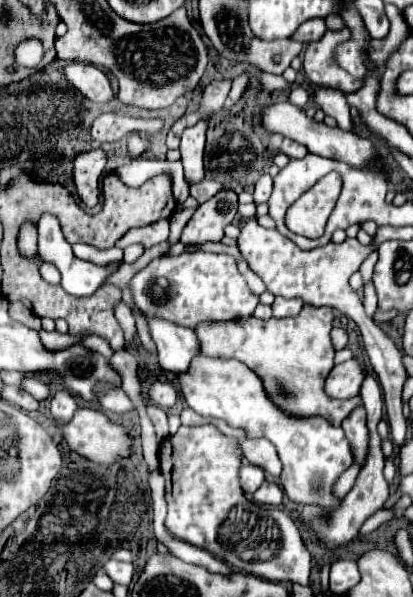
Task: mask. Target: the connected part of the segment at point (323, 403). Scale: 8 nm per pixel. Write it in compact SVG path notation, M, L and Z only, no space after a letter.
M305 305L297 317L269 321L249 317L243 321L205 321L195 327L201 353L223 355L243 361L263 381L267 397L285 415L293 417L323 417L335 427L341 427L343 419L351 415L353 405L363 405L361 397L331 399L325 393L325 377L334 367L335 349L331 345L329 331L333 327L331 307L315 309Z

